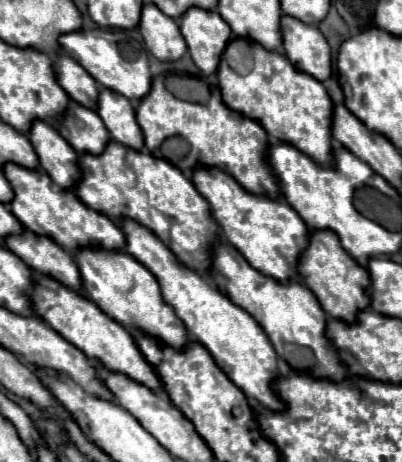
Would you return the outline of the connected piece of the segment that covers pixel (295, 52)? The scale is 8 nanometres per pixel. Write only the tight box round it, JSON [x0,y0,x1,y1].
[281,17,331,81]

